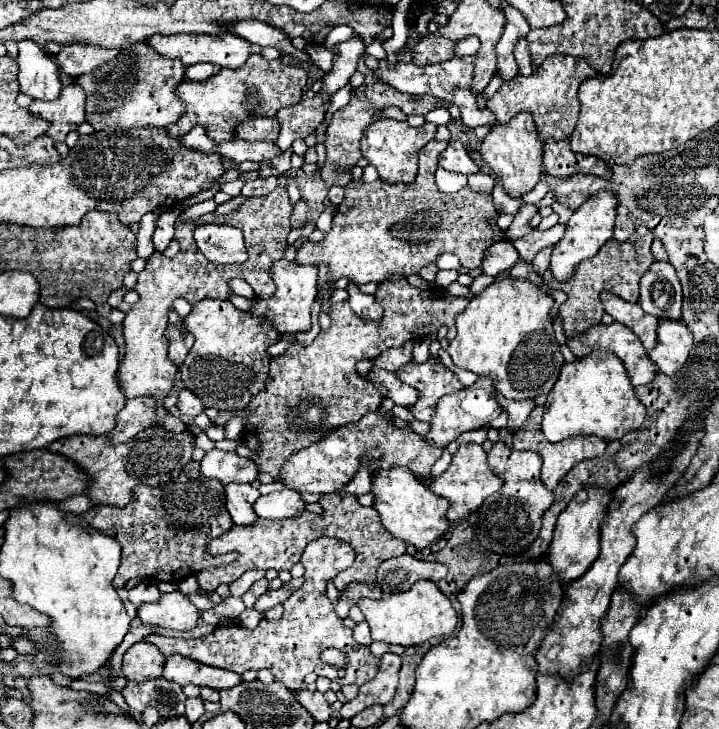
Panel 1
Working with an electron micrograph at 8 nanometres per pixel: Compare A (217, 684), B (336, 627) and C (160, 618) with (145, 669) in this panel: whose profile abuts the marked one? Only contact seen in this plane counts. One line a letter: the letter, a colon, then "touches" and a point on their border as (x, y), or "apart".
A: touches (163, 666)
B: touches (155, 646)
C: apart

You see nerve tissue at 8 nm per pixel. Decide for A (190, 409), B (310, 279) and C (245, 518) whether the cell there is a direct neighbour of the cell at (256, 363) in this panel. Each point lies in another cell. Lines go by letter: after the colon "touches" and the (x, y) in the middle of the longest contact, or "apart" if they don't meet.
A: touches (196, 395)
B: touches (266, 319)
C: apart

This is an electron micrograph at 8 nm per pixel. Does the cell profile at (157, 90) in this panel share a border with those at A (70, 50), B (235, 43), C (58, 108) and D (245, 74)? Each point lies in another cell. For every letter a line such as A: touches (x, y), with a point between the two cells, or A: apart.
A: touches (99, 65)
B: touches (165, 56)
C: touches (85, 97)
D: touches (180, 101)

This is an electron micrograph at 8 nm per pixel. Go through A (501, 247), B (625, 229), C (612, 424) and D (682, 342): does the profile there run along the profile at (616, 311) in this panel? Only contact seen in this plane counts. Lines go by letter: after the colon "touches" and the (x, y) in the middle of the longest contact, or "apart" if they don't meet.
A: apart
B: apart
C: apart
D: touches (656, 335)

